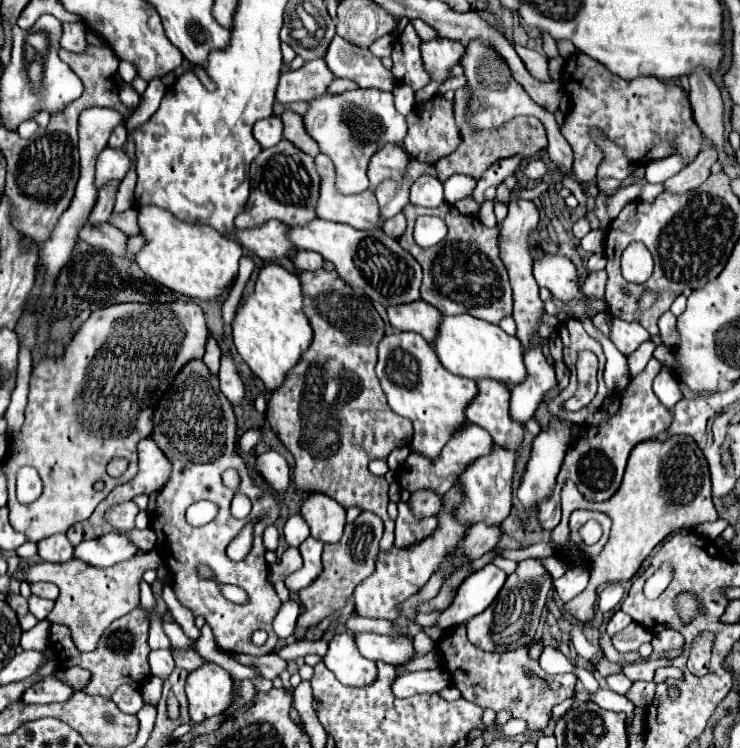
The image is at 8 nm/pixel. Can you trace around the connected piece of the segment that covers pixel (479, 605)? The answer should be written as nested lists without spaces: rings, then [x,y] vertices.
[[[493,563],[485,565],[483,569],[479,569],[471,577],[467,577],[461,583],[461,587],[457,589],[457,595],[455,595],[451,607],[447,607],[441,613],[437,627],[449,629],[449,627],[455,627],[459,623],[465,623],[467,619],[479,615],[497,597],[505,579],[507,579],[505,571],[495,567]]]

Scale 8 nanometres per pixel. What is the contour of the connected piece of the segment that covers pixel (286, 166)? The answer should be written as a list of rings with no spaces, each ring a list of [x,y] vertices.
[[[283,139],[271,149],[263,149],[251,165],[251,197],[241,215],[235,219],[237,229],[255,229],[269,219],[283,221],[287,227],[301,227],[315,219],[319,199],[319,173],[315,173],[315,159],[299,151],[293,143]]]

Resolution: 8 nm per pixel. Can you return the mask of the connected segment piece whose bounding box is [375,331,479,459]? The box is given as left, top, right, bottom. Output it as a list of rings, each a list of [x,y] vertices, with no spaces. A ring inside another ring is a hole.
[[[395,331],[385,335],[379,343],[379,363],[375,373],[387,395],[389,407],[413,423],[415,435],[409,445],[411,451],[433,459],[441,453],[447,441],[469,423],[465,407],[469,407],[479,393],[477,383],[467,377],[451,375],[439,359],[435,359],[435,349],[419,333]]]

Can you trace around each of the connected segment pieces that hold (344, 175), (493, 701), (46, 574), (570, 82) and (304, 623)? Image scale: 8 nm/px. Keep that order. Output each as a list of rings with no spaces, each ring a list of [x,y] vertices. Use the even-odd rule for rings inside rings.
[[[355,89],[355,91],[341,93],[341,95],[323,95],[309,103],[311,103],[311,109],[303,117],[303,121],[305,121],[307,133],[319,143],[321,153],[329,155],[331,161],[335,163],[337,189],[347,195],[363,193],[367,189],[365,173],[367,173],[367,163],[369,163],[371,155],[385,143],[401,144],[407,134],[406,118],[401,113],[397,113],[397,109],[393,105],[393,93],[379,91],[379,89]]]
[[[459,625],[453,629],[451,635],[445,635],[445,639],[439,643],[439,651],[443,653],[447,671],[451,671],[453,685],[463,693],[463,699],[467,699],[483,709],[493,709],[495,713],[499,713],[501,709],[509,709],[513,713],[513,717],[527,721],[529,731],[541,731],[547,727],[553,705],[571,697],[573,689],[575,689],[575,681],[577,681],[577,677],[573,673],[547,675],[539,667],[537,661],[531,661],[527,657],[529,645],[519,647],[515,651],[507,651],[507,653],[481,651],[467,639],[465,625]],[[549,681],[557,681],[561,687],[551,689]]]
[[[157,551],[137,553],[135,557],[121,561],[113,567],[99,569],[83,563],[79,559],[71,559],[67,563],[37,563],[25,569],[23,579],[27,583],[35,581],[51,581],[61,593],[55,601],[55,609],[47,617],[51,623],[61,623],[71,629],[71,639],[79,651],[93,651],[97,647],[99,637],[109,627],[111,621],[131,613],[139,605],[139,581],[147,569],[159,567],[161,557]]]
[[[575,51],[571,61],[565,61],[561,87],[571,99],[561,133],[575,153],[573,177],[579,183],[593,181],[599,163],[605,159],[603,151],[591,137],[593,129],[607,135],[607,139],[611,139],[611,143],[617,147],[623,147],[623,153],[635,165],[647,165],[671,155],[683,157],[687,165],[701,151],[703,133],[693,119],[691,101],[687,99],[687,91],[675,83],[663,83],[655,77],[625,81],[619,75],[607,71],[599,61],[581,51]]]
[[[363,511],[353,523],[345,525],[345,533],[341,541],[333,545],[325,545],[323,549],[323,573],[303,591],[299,591],[299,601],[303,605],[303,611],[297,621],[297,627],[309,629],[316,626],[325,617],[335,615],[341,611],[349,597],[353,595],[353,589],[375,571],[375,559],[379,553],[379,539],[383,535],[383,521],[375,517],[369,511]]]

